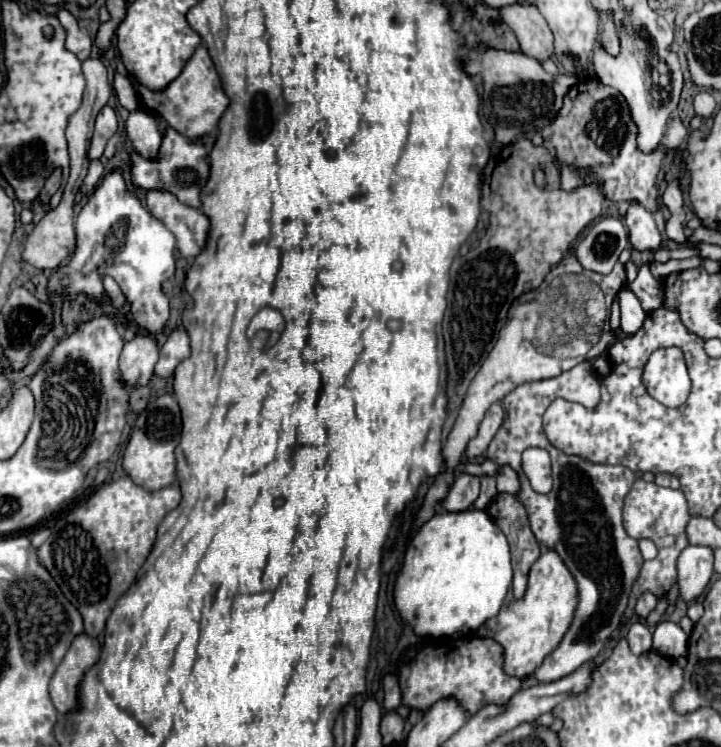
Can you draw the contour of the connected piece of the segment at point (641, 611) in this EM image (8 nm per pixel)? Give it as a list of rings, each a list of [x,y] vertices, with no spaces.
[[[643,593],[639,599],[637,599],[637,607],[635,607],[635,613],[645,619],[657,605],[657,597],[653,593]]]

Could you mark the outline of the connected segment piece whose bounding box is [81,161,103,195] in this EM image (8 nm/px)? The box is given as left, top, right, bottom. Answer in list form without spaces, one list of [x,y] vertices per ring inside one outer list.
[[[93,161],[93,163],[89,165],[89,173],[87,173],[87,177],[85,177],[85,183],[83,183],[81,193],[83,193],[83,195],[93,193],[93,189],[97,187],[97,183],[99,183],[101,179],[103,179],[103,165],[101,165],[99,161]]]

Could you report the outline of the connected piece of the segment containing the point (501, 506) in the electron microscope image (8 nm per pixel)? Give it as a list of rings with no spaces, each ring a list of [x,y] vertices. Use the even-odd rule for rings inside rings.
[[[497,493],[485,511],[491,517],[491,521],[505,533],[505,537],[509,541],[511,561],[513,561],[513,595],[515,595],[515,599],[521,599],[523,593],[525,593],[525,587],[527,587],[527,573],[529,573],[531,565],[541,555],[541,547],[539,547],[539,543],[533,537],[531,527],[529,527],[527,511],[521,505],[521,501],[517,501],[517,497],[515,495],[509,495],[509,493]]]

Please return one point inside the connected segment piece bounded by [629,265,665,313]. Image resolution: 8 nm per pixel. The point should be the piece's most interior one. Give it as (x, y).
(650, 292)

